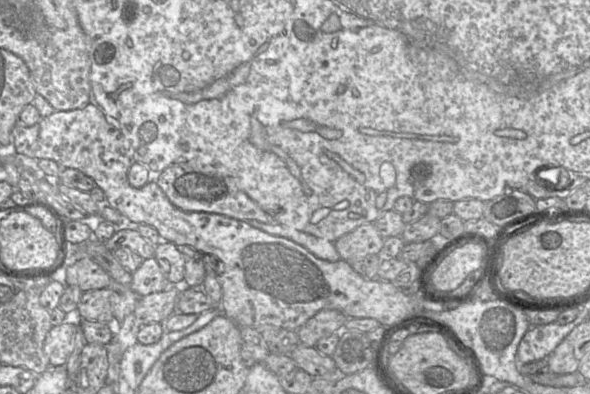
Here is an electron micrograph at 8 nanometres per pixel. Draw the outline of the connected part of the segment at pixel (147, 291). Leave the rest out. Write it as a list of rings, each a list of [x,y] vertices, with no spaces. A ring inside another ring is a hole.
[[[154,257],[145,259],[132,274],[130,288],[140,297],[165,291],[169,287],[170,283]]]

